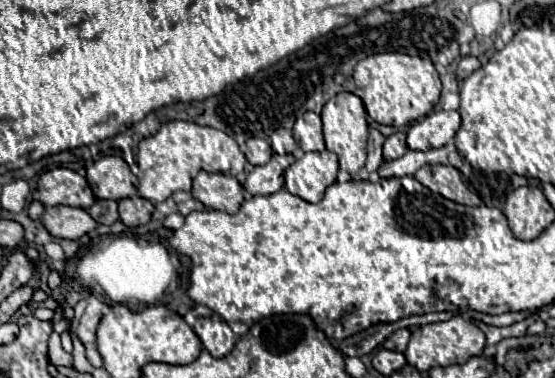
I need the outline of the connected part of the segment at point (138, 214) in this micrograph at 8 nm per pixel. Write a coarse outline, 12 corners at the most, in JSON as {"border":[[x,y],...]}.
{"border":[[133,196],[119,201],[119,217],[127,227],[145,225],[155,207]]}

